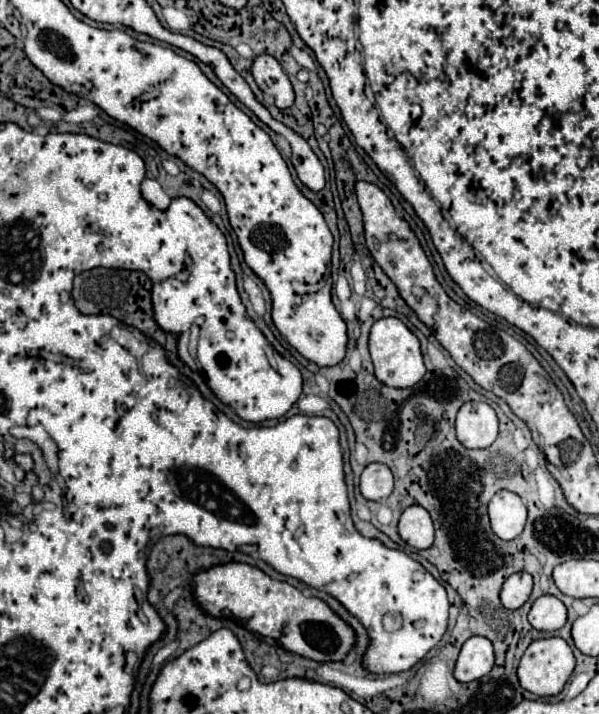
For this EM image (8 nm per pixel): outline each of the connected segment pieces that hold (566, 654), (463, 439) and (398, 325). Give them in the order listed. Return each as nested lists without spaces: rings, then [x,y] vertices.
[[[545,638],[531,642],[531,646],[525,650],[517,668],[517,676],[521,686],[533,692],[535,696],[557,696],[563,690],[573,668],[575,668],[575,658],[569,644],[563,638]]]
[[[465,402],[457,414],[457,440],[465,448],[489,448],[495,438],[495,410],[485,402]]]
[[[381,318],[371,326],[369,352],[375,366],[375,378],[385,386],[409,388],[409,386],[415,386],[425,374],[419,340],[399,318]]]

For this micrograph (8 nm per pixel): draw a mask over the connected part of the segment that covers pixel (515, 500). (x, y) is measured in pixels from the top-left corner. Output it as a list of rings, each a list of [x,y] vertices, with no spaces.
[[[501,490],[489,502],[489,520],[491,530],[501,540],[515,540],[523,532],[527,518],[527,508],[521,498],[513,492]]]

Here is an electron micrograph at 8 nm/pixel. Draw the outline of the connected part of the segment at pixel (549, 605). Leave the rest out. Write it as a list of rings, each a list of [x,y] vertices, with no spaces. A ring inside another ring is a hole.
[[[539,596],[531,606],[527,618],[535,630],[553,632],[567,622],[567,608],[555,596]]]

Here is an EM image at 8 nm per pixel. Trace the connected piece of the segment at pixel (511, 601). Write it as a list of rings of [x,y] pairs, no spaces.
[[[519,572],[519,574],[509,576],[501,588],[501,604],[507,610],[521,608],[527,602],[531,588],[533,588],[533,580],[527,572]]]

